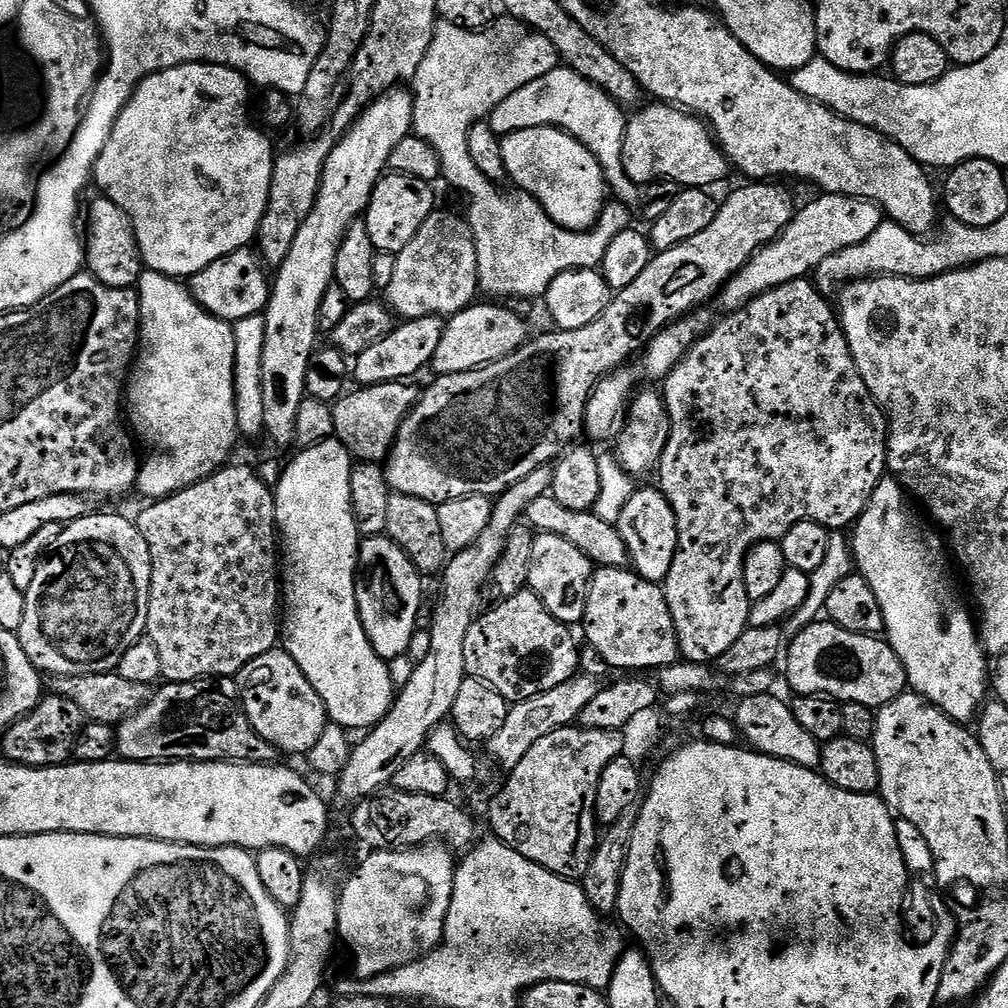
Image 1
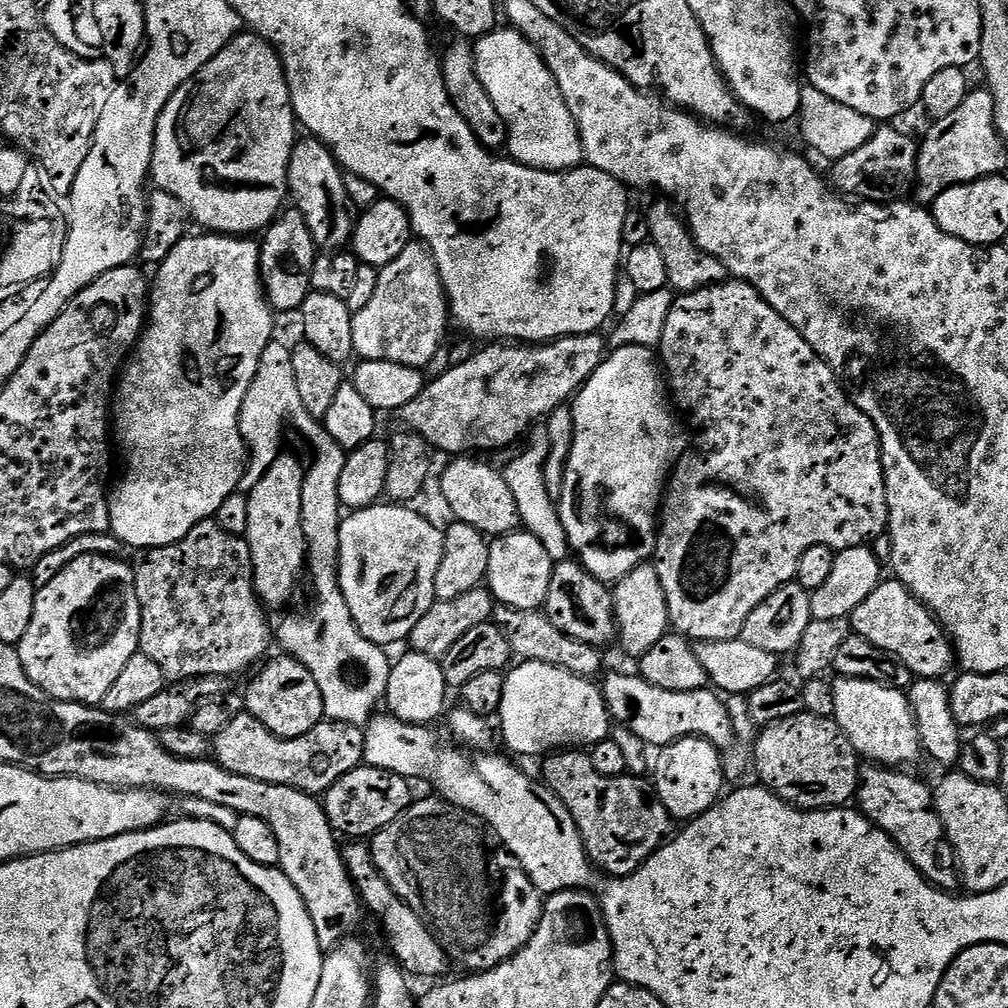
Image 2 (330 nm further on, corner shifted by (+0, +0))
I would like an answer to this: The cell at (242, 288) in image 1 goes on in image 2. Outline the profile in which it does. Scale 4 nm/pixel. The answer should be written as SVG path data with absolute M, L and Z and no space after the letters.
M295 210L281 211L268 225L259 245L260 287L264 290L265 300L277 313L295 313L312 291L312 271L318 255L314 238L306 226L306 218L302 218L302 214Z

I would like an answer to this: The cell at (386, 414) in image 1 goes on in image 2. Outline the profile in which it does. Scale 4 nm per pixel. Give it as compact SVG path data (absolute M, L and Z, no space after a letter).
M587 332L581 336L562 336L559 340L540 342L535 346L513 346L508 342L492 342L484 347L488 348L474 353L469 360L464 360L461 364L453 363L446 374L429 379L418 394L418 398L414 398L414 402L406 402L406 406L398 413L399 419L404 419L403 427L409 432L418 433L437 453L449 452L449 457L459 458L465 454L484 454L480 452L488 452L491 448L504 448L507 444L514 443L535 420L543 421L556 408L567 405L592 377L594 370L598 370L598 366L604 361L606 355L606 340L600 332Z

